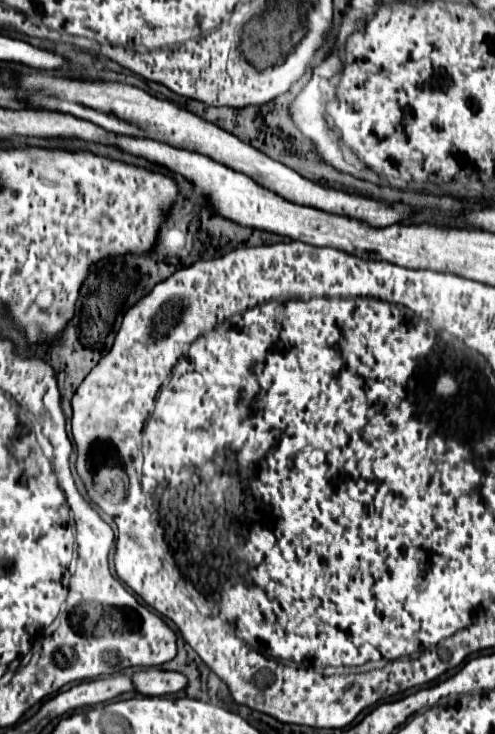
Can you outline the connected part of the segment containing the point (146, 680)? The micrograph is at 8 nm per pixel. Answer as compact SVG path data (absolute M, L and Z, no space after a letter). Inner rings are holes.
M146 668L140 672L134 672L132 676L134 690L144 696L164 696L164 694L176 694L182 688L186 688L186 678L178 672L168 672L160 668Z

